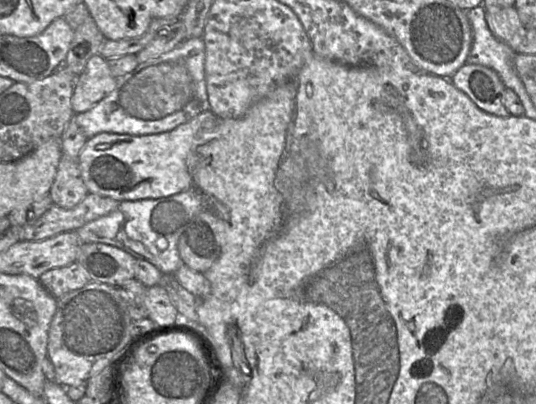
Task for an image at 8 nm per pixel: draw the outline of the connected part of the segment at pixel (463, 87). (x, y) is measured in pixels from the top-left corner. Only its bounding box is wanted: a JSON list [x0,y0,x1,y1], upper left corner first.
[450,64,510,117]

